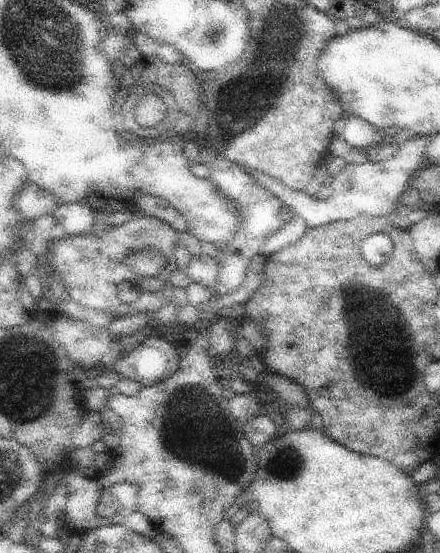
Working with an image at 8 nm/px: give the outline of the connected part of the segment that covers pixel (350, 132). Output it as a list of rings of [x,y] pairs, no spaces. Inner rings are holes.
[[[350,115],[344,121],[340,121],[338,133],[344,137],[344,141],[350,147],[356,147],[360,151],[380,145],[384,141],[384,137],[386,137],[382,129],[376,129],[370,123],[366,123],[364,119],[350,117]]]

